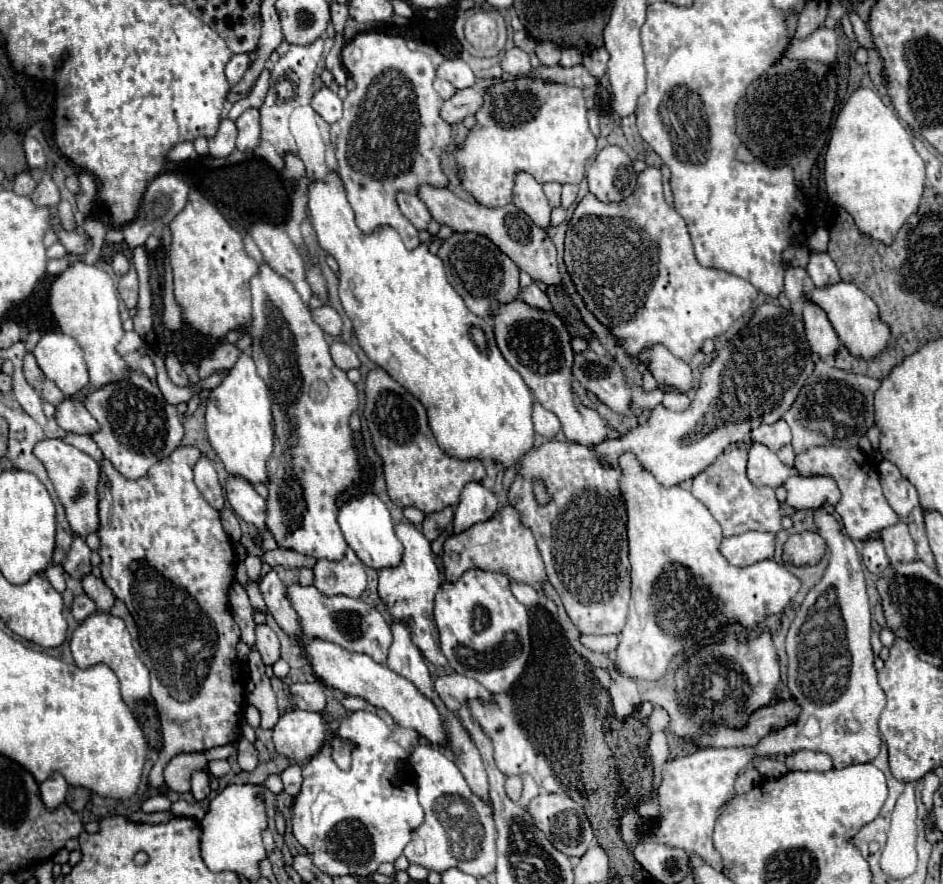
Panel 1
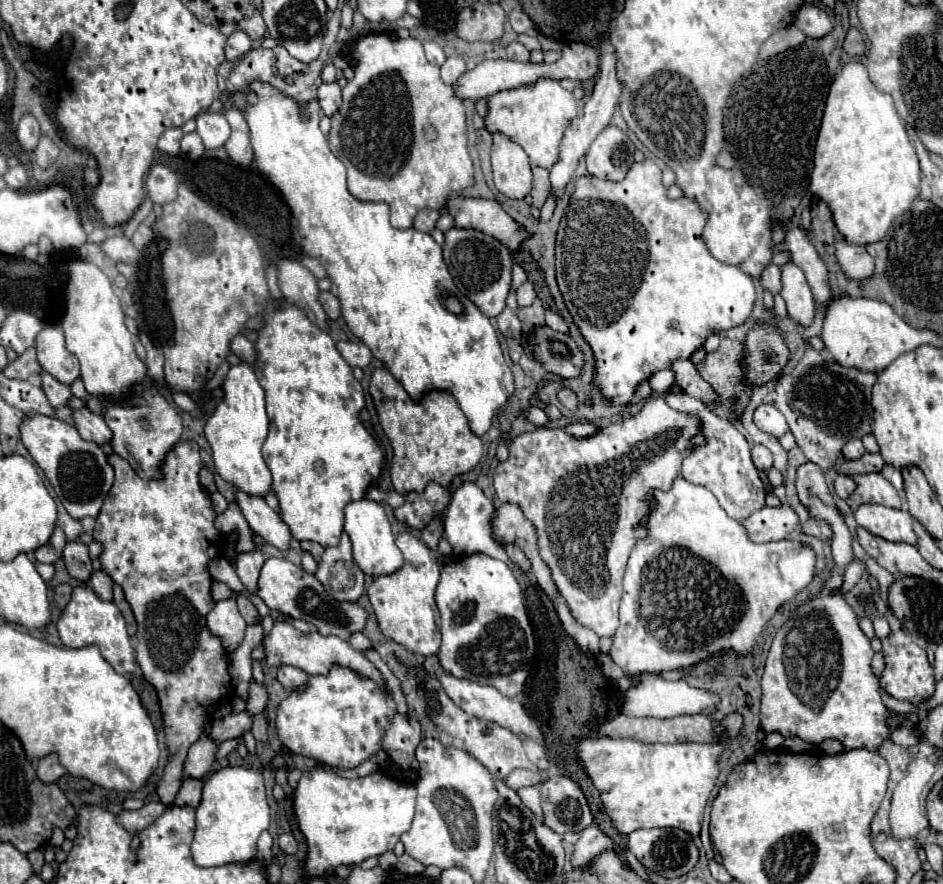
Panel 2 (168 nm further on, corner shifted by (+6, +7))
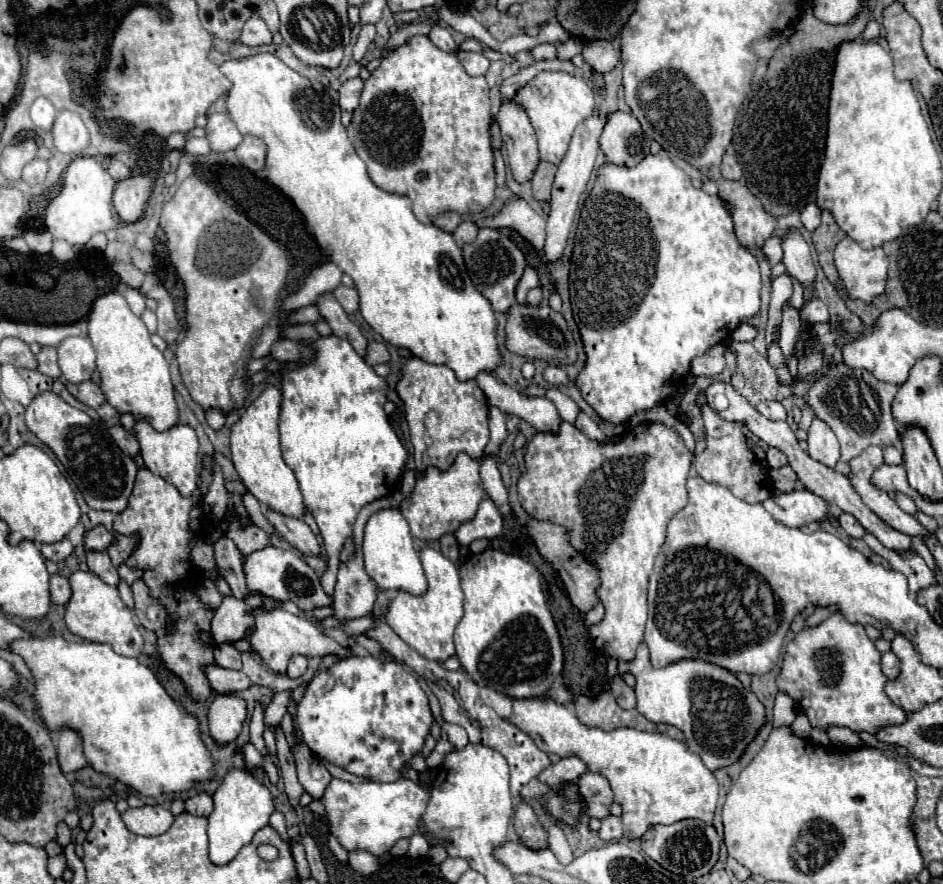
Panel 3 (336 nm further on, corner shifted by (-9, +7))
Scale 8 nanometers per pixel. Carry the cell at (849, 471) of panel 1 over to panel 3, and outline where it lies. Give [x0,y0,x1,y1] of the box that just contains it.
[892,492,916,514]

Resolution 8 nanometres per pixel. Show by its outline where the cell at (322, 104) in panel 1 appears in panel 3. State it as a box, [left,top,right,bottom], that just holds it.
[338,78,362,112]

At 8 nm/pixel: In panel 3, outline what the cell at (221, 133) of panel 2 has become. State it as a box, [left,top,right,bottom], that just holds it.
[206,114,242,152]

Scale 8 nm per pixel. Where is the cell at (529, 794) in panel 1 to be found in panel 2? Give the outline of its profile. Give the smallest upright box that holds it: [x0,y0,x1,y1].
[517,786,543,820]

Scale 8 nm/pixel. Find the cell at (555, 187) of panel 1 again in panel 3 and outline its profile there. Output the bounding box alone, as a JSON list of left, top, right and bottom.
[532,162,556,202]

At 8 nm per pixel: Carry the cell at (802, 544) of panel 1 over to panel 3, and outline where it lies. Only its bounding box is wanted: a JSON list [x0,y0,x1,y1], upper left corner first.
[840,514,866,538]

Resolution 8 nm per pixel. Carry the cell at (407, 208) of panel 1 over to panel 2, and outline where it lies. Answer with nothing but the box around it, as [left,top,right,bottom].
[413,210,441,234]

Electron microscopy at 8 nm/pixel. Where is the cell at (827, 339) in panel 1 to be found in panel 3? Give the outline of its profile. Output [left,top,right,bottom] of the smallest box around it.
[782,230,816,292]

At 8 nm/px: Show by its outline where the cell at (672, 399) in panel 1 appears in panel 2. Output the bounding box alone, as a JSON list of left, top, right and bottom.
[665,392,765,520]

